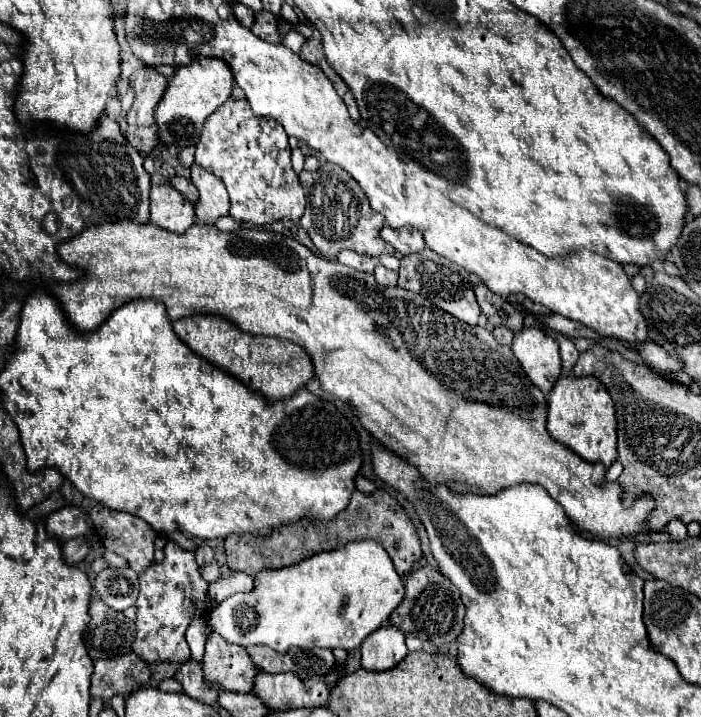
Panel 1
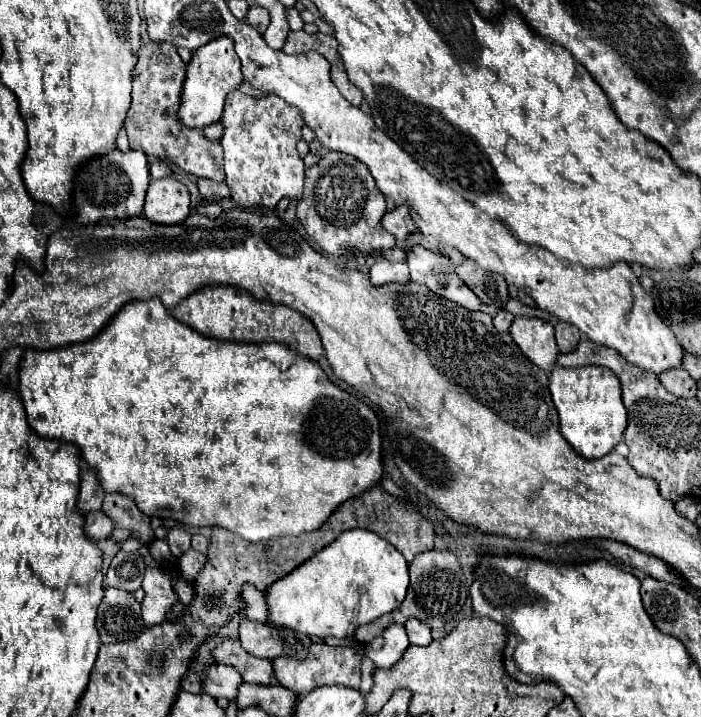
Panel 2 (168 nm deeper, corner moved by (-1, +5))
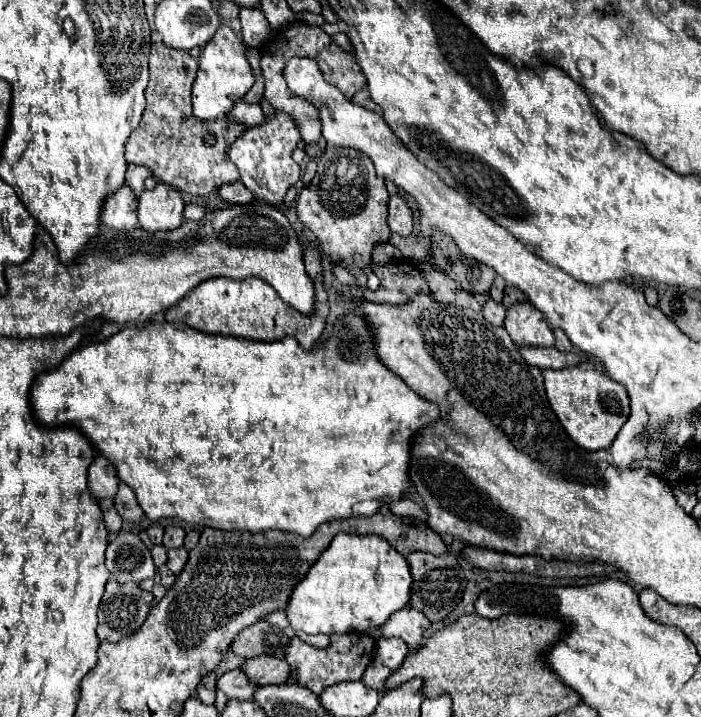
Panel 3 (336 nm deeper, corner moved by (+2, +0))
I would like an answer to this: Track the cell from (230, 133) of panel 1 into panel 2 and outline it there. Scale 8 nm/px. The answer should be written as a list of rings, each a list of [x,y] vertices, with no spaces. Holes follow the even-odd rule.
[[[238,89],[228,93],[228,101],[224,103],[224,113],[220,119],[224,133],[220,137],[220,145],[224,149],[224,171],[226,171],[226,185],[230,187],[230,199],[244,207],[276,207],[280,199],[300,201],[304,189],[304,163],[296,151],[296,141],[300,139],[302,119],[296,109],[288,103],[280,101],[280,97],[248,97],[242,95]]]

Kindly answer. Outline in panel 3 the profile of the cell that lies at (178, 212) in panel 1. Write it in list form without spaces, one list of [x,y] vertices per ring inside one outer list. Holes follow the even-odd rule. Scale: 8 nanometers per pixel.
[[[157,184],[155,190],[145,190],[139,196],[139,226],[149,232],[175,230],[183,222],[183,208],[179,190]]]

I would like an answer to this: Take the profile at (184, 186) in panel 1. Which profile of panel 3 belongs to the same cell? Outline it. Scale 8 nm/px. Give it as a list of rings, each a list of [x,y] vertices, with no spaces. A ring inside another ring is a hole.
[[[233,182],[233,184],[225,184],[219,188],[219,196],[227,202],[227,204],[249,204],[253,202],[253,192],[243,184],[243,182]]]

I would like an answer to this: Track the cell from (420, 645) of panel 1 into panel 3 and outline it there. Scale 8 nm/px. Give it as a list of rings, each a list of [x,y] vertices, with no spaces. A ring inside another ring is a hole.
[[[403,608],[397,610],[381,628],[379,628],[379,638],[403,638],[409,648],[419,646],[419,640],[423,632],[431,626],[431,622],[421,614],[419,610],[413,608]]]

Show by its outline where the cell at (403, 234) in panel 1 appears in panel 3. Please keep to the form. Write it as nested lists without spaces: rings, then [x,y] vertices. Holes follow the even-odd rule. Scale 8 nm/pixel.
[[[399,194],[391,196],[389,200],[389,228],[399,236],[411,236],[413,232],[413,210],[405,198]]]

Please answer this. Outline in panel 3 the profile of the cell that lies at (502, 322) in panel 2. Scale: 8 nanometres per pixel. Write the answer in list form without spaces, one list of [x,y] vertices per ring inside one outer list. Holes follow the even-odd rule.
[[[489,298],[485,304],[483,304],[483,316],[487,322],[495,324],[495,326],[501,326],[503,324],[503,318],[505,318],[505,306],[495,302],[493,298]]]

